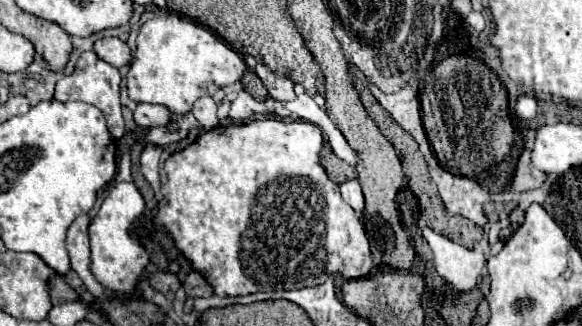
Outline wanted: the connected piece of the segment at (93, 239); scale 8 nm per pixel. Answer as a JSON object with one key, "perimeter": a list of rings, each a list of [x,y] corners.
{"perimeter":[[[120,181],[110,189],[98,215],[92,219],[88,227],[90,251],[92,251],[90,271],[104,285],[108,297],[116,297],[114,295],[116,291],[118,293],[136,291],[138,277],[144,271],[144,267],[150,263],[146,249],[140,245],[140,241],[134,235],[130,235],[132,225],[142,215],[142,211],[144,211],[144,197],[140,195],[138,187],[132,181]]]}

